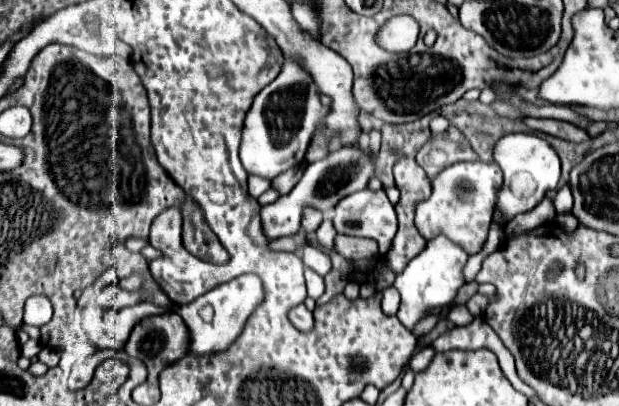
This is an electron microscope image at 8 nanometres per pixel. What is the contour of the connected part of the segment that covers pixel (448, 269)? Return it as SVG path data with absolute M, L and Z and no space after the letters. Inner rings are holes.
M435 237L429 239L425 249L413 257L413 261L403 269L403 273L399 273L395 277L393 287L399 291L401 295L401 307L397 311L397 319L409 329L413 331L415 325L425 319L433 309L437 307L451 307L455 303L457 291L461 289L463 281L463 267L467 263L469 255L455 245L449 237Z

